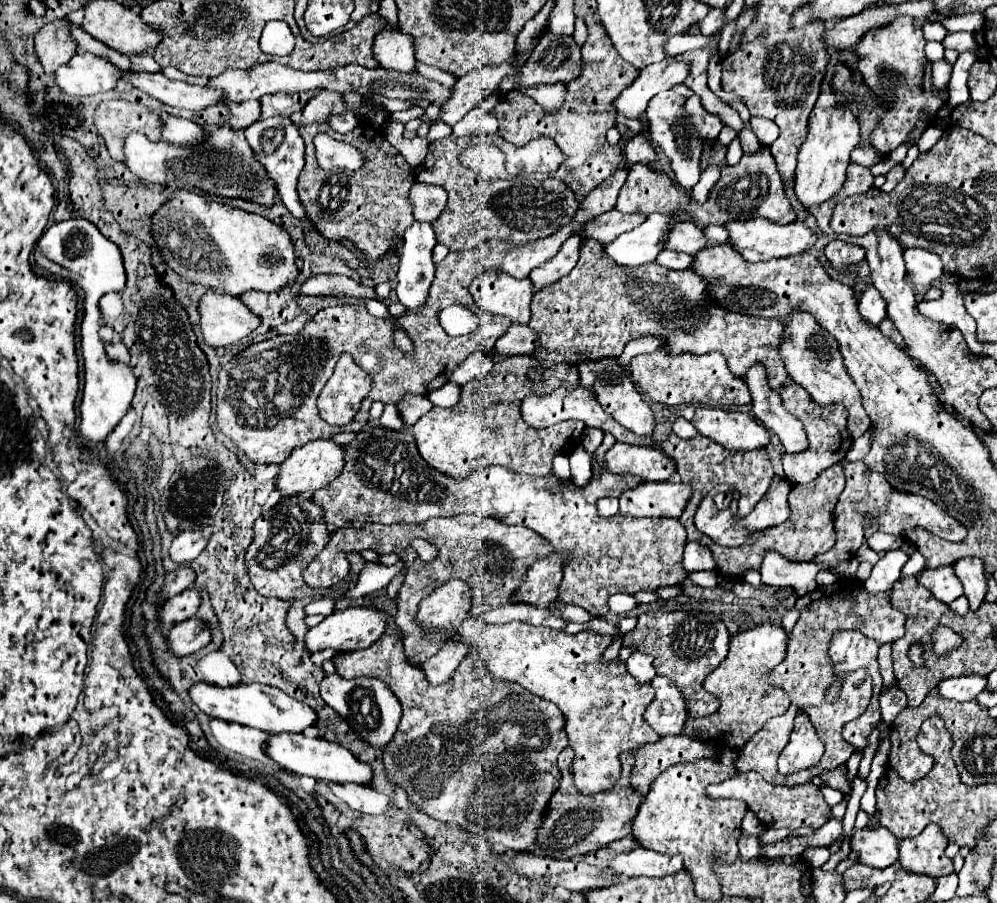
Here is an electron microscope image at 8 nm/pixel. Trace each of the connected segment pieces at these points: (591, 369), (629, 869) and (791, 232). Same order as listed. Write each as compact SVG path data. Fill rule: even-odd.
M603 358L599 362L583 362L577 366L579 368L579 378L587 382L589 386L595 386L595 394L599 398L599 404L603 404L605 412L611 414L621 426L631 430L637 436L651 436L655 428L655 416L645 400L641 400L641 394L629 380L629 374L623 366L613 362L613 358Z
M637 846L631 852L617 854L615 858L611 858L609 870L615 872L621 880L637 878L637 876L663 878L663 876L669 876L669 874L683 870L683 858L643 850L641 846Z
M763 218L753 220L735 220L727 222L725 230L729 232L729 244L735 252L739 252L747 262L759 262L759 260L771 260L771 258L787 258L805 252L815 244L815 232L811 232L803 222L791 222L791 224L775 224L767 222Z

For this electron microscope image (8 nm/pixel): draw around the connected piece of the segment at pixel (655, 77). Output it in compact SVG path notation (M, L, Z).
M669 58L643 68L635 78L635 82L615 98L613 102L615 114L625 118L639 118L641 114L645 114L645 108L655 94L669 90L675 84L681 84L685 76L687 64L673 62Z

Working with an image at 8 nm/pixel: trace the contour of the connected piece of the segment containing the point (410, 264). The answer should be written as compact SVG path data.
M417 222L413 226L409 226L403 234L403 250L401 250L401 262L399 262L399 272L397 272L397 298L399 302L407 308L407 310L421 310L427 304L429 298L429 288L433 282L433 274L435 274L435 264L431 262L431 252L433 246L437 244L435 238L435 230L431 222Z

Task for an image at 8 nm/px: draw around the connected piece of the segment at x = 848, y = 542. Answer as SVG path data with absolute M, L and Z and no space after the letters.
M863 460L849 462L847 484L833 510L833 518L835 518L835 532L837 532L835 548L831 548L825 554L817 554L811 560L815 564L827 564L829 568L835 568L843 560L851 560L855 556L855 552L861 548L861 544L865 544L867 538L875 532L899 536L909 528L923 526L925 530L933 532L935 536L939 536L943 540L949 540L949 542L959 542L967 536L967 528L961 522L957 522L955 518L951 518L947 512L943 512L939 506L935 506L929 498L895 490L883 474L867 468Z

